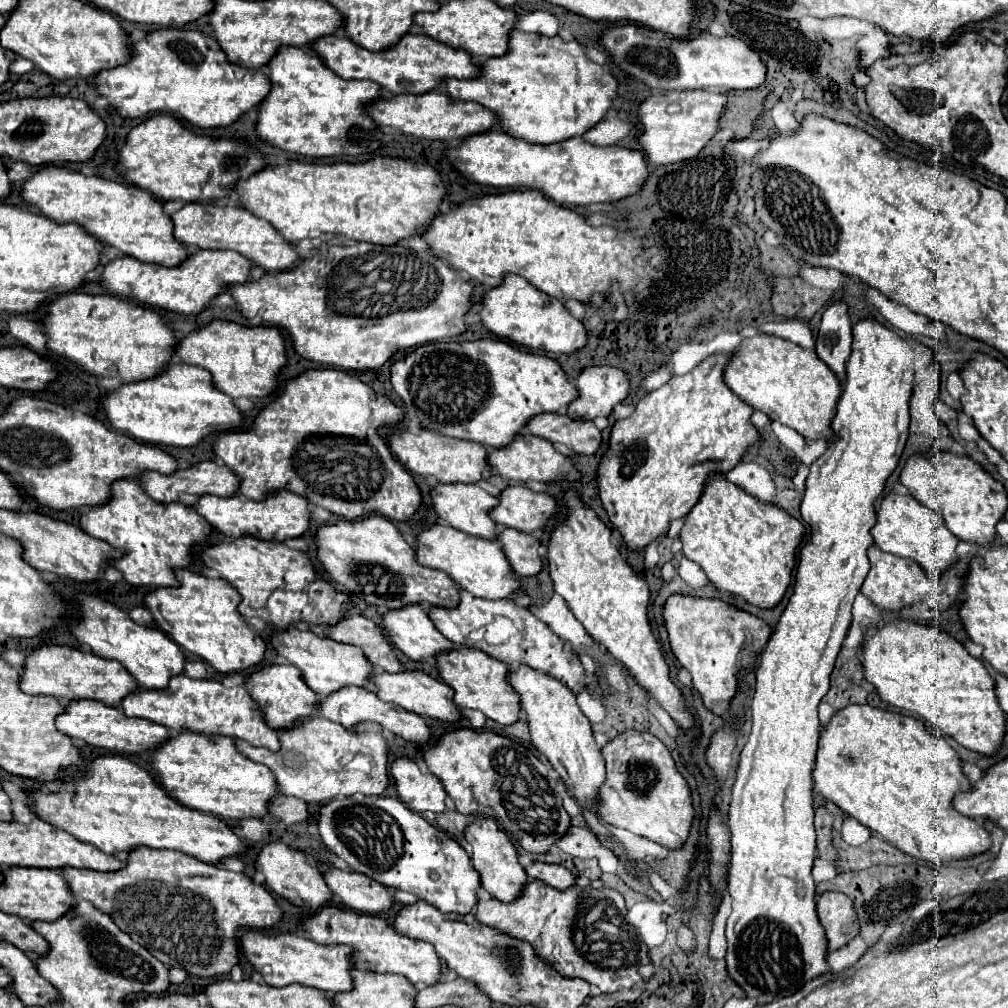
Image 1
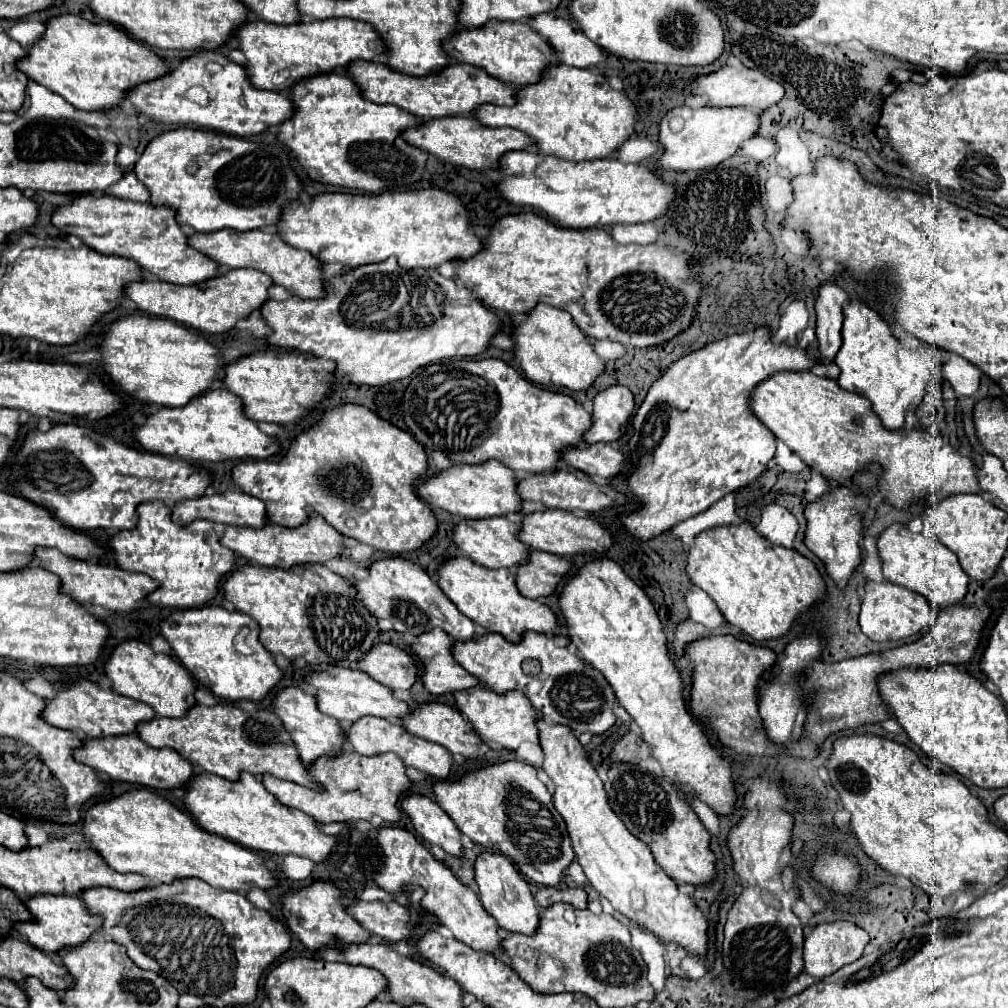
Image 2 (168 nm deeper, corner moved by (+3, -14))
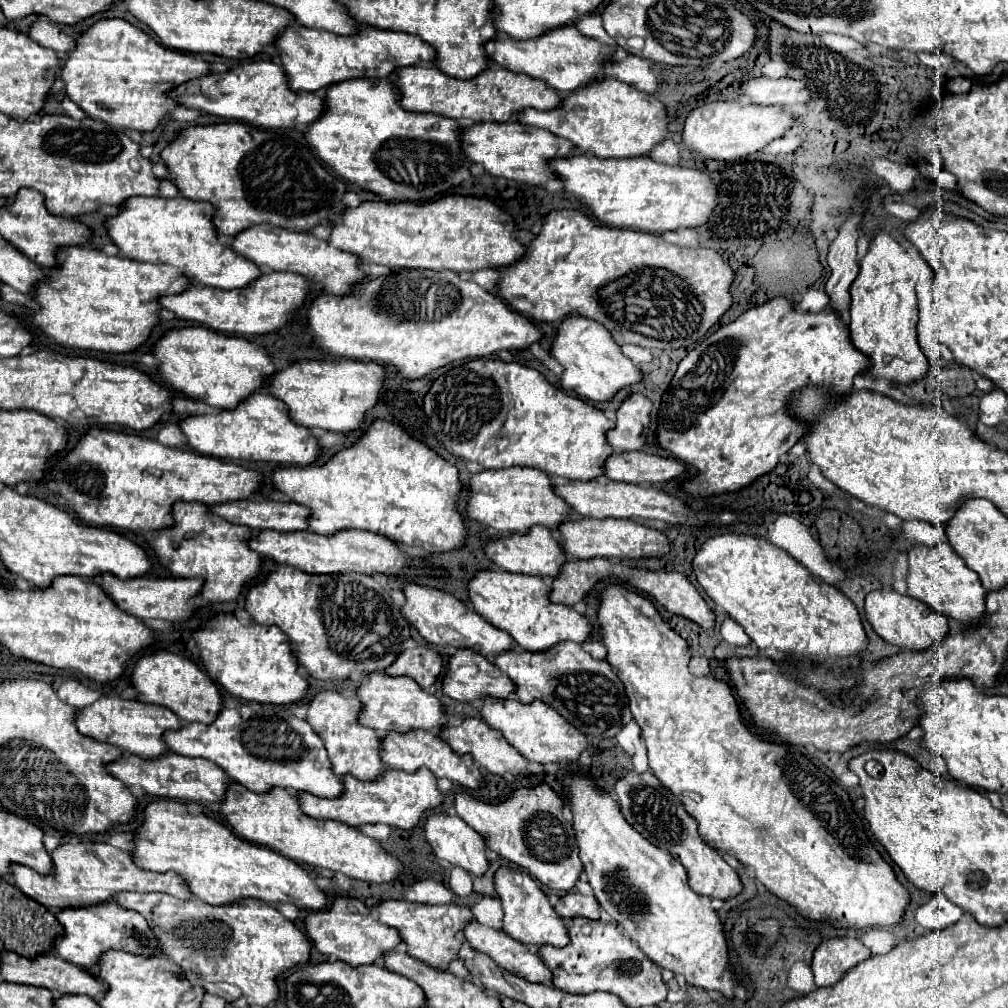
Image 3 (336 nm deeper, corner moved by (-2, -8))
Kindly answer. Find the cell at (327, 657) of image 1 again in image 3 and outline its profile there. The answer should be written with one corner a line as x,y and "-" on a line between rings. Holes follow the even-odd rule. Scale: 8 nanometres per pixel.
371,672
367,674
357,690
355,690
359,702
361,702
361,712
359,712
359,722
365,724
367,728
373,728
375,732
407,732
411,728
421,728
421,730
441,730
445,726
443,710
439,700
433,694
425,694
419,684
415,684
407,676
387,676
383,672

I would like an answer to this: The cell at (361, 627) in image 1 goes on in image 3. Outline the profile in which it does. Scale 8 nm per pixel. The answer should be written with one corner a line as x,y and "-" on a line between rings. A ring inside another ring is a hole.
415,646
403,650
397,660
385,668
389,676
409,676
421,688
435,684
435,680
443,674
443,660
441,656
431,650
429,646

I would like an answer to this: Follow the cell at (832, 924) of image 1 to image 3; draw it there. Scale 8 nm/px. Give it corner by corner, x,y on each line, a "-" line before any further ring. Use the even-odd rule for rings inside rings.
837,936
831,940
823,940
813,954
813,974
815,986
831,986
835,984
849,968
867,960
871,950
857,936

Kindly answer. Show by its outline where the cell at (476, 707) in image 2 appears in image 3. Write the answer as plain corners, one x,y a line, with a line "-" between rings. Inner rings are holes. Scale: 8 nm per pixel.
483,696
483,698
479,698
479,702
481,702
483,720
491,728
501,730
505,740
513,748
517,748
527,760
533,760
539,764
555,762
555,760
577,762
577,758
583,750
595,752
595,746
589,744
589,740
577,728
567,724
567,720
563,720
563,716
559,716
559,712
555,712
549,704
543,704
541,700
523,704
513,698
499,700
499,698
491,698
491,696

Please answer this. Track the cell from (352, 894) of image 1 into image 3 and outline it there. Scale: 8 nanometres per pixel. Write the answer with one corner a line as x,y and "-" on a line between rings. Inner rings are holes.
383,900
377,904
377,918
379,922
399,930
401,940
407,944
407,952
413,958
419,958
429,966
443,968
457,956
461,942
455,938
455,934
463,930
463,924
471,920
473,914
469,906
459,904
419,904
405,900

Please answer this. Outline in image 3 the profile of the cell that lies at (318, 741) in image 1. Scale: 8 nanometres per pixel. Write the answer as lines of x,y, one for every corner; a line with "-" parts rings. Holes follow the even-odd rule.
387,768
377,780
371,782
345,774
343,786
345,790
339,798
319,798
311,796
309,792
297,792
295,796
301,810
317,820
337,820
349,826
383,822
401,830
411,830
413,826
417,826
417,822
427,810
433,810
443,802
443,796
435,786
435,776
427,768
419,768
417,772
401,772

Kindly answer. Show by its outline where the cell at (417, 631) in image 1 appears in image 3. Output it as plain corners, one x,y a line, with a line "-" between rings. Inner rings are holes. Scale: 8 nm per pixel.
455,648
455,654
449,656
447,670
443,674
443,694
453,700
475,700
481,696
493,696
493,698
509,698
515,690
515,684
505,676
493,662
483,658
479,652
471,648

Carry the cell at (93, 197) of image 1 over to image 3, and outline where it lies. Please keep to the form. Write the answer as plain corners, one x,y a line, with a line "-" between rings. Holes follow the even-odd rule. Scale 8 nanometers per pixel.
133,196
125,200
115,216
109,216
105,220
105,228
119,252
127,258
177,266
191,282
201,286
223,290
243,288
261,272
247,258
235,254
229,246
221,246
215,226
211,224
213,214
215,208
211,204
187,200
183,196
171,200
159,196

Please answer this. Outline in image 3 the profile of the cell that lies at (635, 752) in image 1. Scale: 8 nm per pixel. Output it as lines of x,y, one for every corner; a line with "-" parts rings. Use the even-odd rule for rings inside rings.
651,770
643,774
629,772
621,776
613,786
613,794
617,796
625,820
639,834
643,834
643,838
671,852
671,856
675,856
675,860
679,860
685,866
689,874
689,884
691,888
695,888
695,892
727,900
741,890
741,880
737,872
723,860
723,856
715,848
707,844
707,840
697,832
695,820
685,812
681,800
675,794
671,794

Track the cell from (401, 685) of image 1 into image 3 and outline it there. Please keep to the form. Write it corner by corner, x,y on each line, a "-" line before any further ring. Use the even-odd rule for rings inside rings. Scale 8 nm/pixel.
463,718
463,722
459,726
443,726
439,732
441,740
447,742
457,754
471,754
473,760
483,766
485,770
493,772
493,774
505,774
505,772
513,772
513,774
527,774
527,760
515,750
511,748
511,744
503,738
503,734
491,726
487,726
483,720
477,718

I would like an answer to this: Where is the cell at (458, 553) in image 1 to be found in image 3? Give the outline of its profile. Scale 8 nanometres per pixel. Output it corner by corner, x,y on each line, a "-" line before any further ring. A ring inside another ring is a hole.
497,568
477,570
475,576
469,580
469,600
475,612
499,630
505,630
519,644
519,648
529,652
547,650
559,640
585,642
591,634
591,624
585,616
575,612
571,606
553,604
547,600
549,590
551,588
547,580
543,578
505,572

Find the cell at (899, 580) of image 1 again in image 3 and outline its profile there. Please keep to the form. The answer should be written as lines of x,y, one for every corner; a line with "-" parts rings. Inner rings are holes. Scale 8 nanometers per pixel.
873,590
865,598
867,620
873,630
891,644
897,644
907,650
923,650
935,646
947,634
947,618
937,614
931,606
915,600
907,594
899,594
895,590

